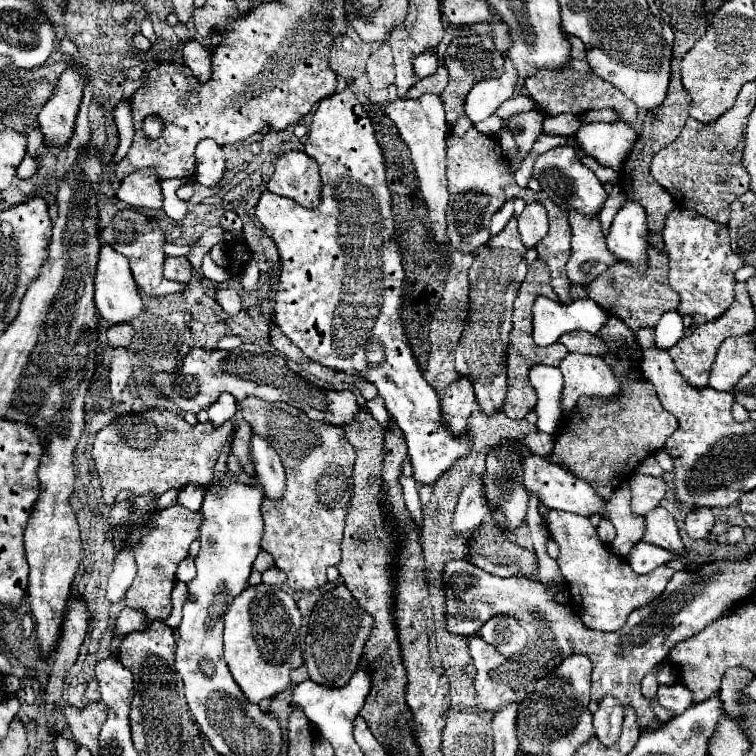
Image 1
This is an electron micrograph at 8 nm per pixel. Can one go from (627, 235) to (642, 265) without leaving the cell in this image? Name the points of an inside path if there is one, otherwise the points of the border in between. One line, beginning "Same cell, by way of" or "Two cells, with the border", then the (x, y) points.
Same cell, by way of (637, 250)

